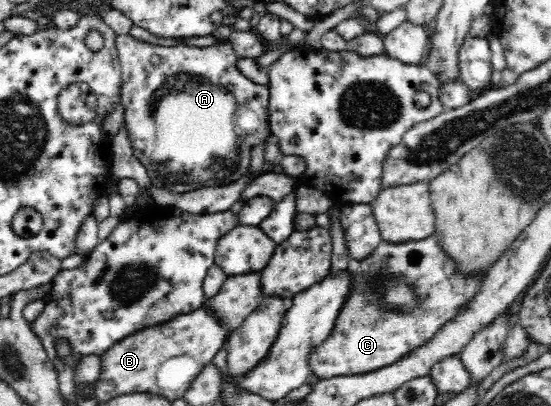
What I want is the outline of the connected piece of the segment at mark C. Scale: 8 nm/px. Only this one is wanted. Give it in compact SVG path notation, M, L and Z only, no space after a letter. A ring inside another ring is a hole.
M435 234L398 245L383 240L367 259L352 259L348 269L355 274L355 288L344 302L344 310L340 311L330 337L309 352L309 373L319 381L379 370L423 346L456 316L483 280L483 276L476 280L457 276ZM396 278L402 279L402 283L414 291L414 308L390 308L385 302L384 284Z

